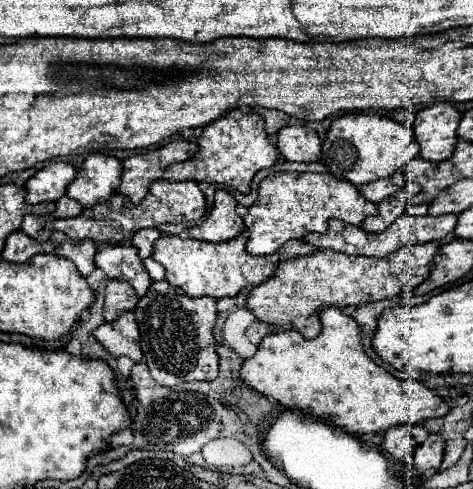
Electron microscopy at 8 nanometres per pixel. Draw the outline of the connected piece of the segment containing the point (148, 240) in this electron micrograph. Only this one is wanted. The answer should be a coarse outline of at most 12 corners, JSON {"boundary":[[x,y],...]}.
{"boundary":[[144,228],[134,234],[132,244],[144,260],[152,256],[160,238],[156,228]]}

